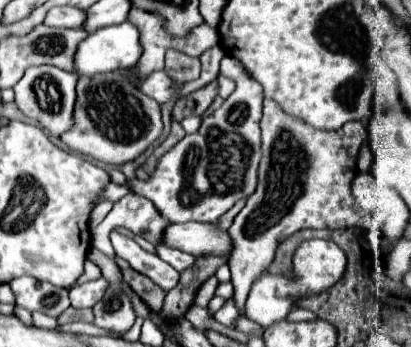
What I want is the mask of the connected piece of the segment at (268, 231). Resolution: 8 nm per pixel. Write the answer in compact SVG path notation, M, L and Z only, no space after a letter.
M264 98L262 130L262 162L258 168L258 188L228 228L232 238L232 254L228 258L236 306L244 314L244 298L252 282L264 274L274 258L278 242L302 228L350 228L358 224L360 208L356 206L350 184L356 176L358 150L368 136L366 122L348 122L336 132L308 128L308 124L290 118Z

